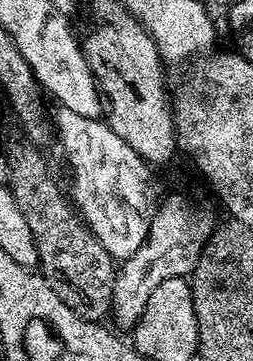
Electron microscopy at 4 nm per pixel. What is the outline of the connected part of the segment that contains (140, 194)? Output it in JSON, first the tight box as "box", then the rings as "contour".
{"box":[55,107,158,261],"contour":[[[58,107],[56,111],[55,136],[59,144],[61,140],[61,148],[65,151],[66,162],[73,167],[72,199],[75,201],[80,215],[84,217],[89,228],[107,250],[107,254],[111,254],[114,261],[125,261],[141,248],[148,235],[151,206],[149,208],[147,201],[158,199],[154,169],[131,146],[127,146],[127,142],[123,142],[123,138],[119,138],[119,134],[115,134],[115,130],[110,128],[104,119],[83,118],[83,114],[71,114],[71,110],[63,107]]]}

